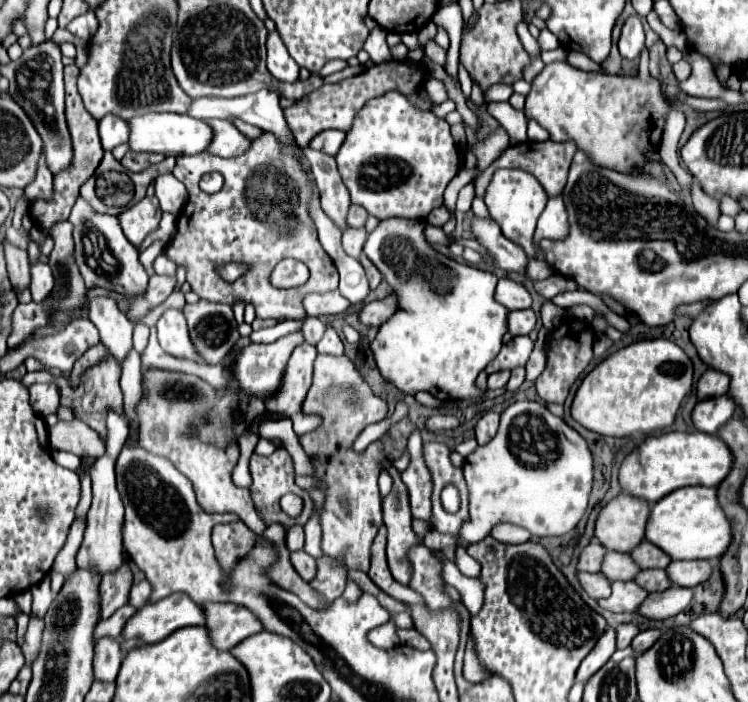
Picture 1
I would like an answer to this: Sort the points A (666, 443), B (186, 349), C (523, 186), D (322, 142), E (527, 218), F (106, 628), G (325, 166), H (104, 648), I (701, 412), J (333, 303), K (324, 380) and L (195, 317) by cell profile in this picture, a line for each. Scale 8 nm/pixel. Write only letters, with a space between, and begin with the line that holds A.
A
B
C E
D
F
G
H
I
J
K
L

